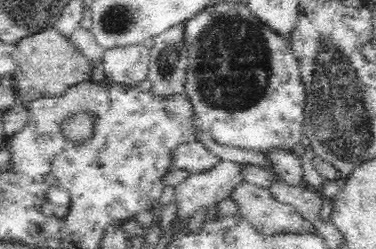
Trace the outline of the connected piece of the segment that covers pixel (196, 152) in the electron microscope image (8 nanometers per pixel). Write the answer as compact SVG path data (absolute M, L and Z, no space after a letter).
M202 142L193 144L183 144L179 150L175 152L174 167L187 170L189 173L201 174L217 168L219 162L223 162L223 158L213 152L213 149L203 145Z

